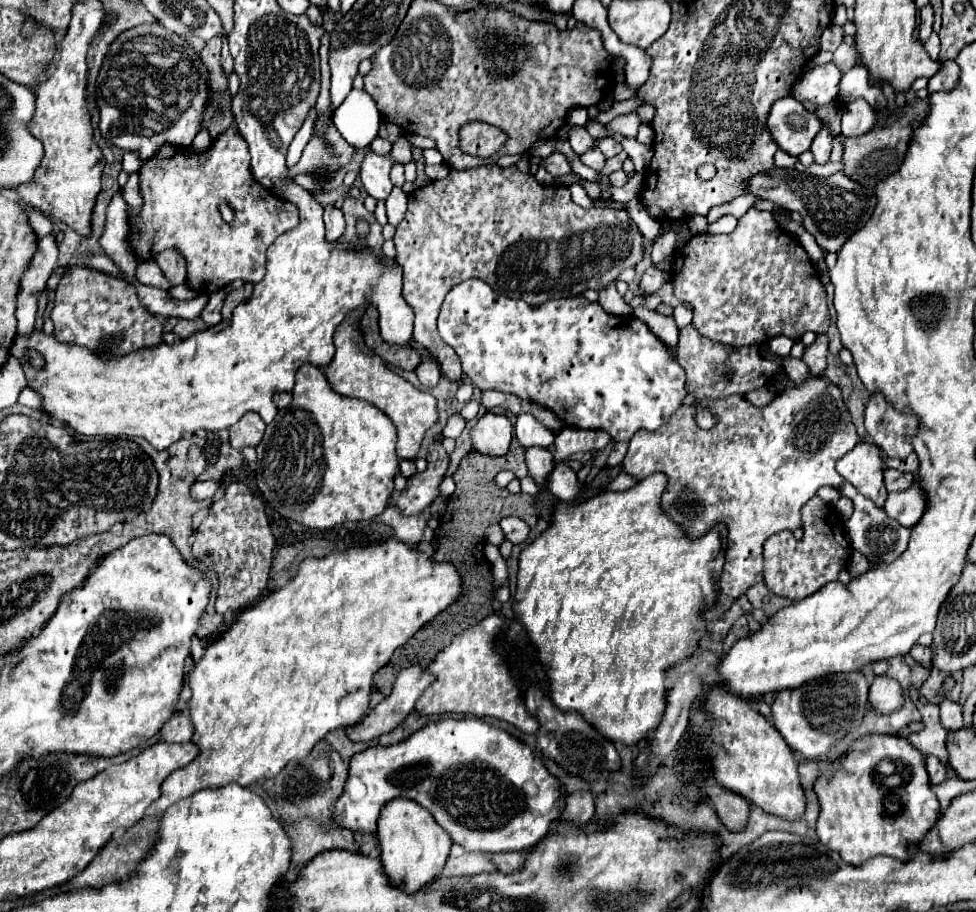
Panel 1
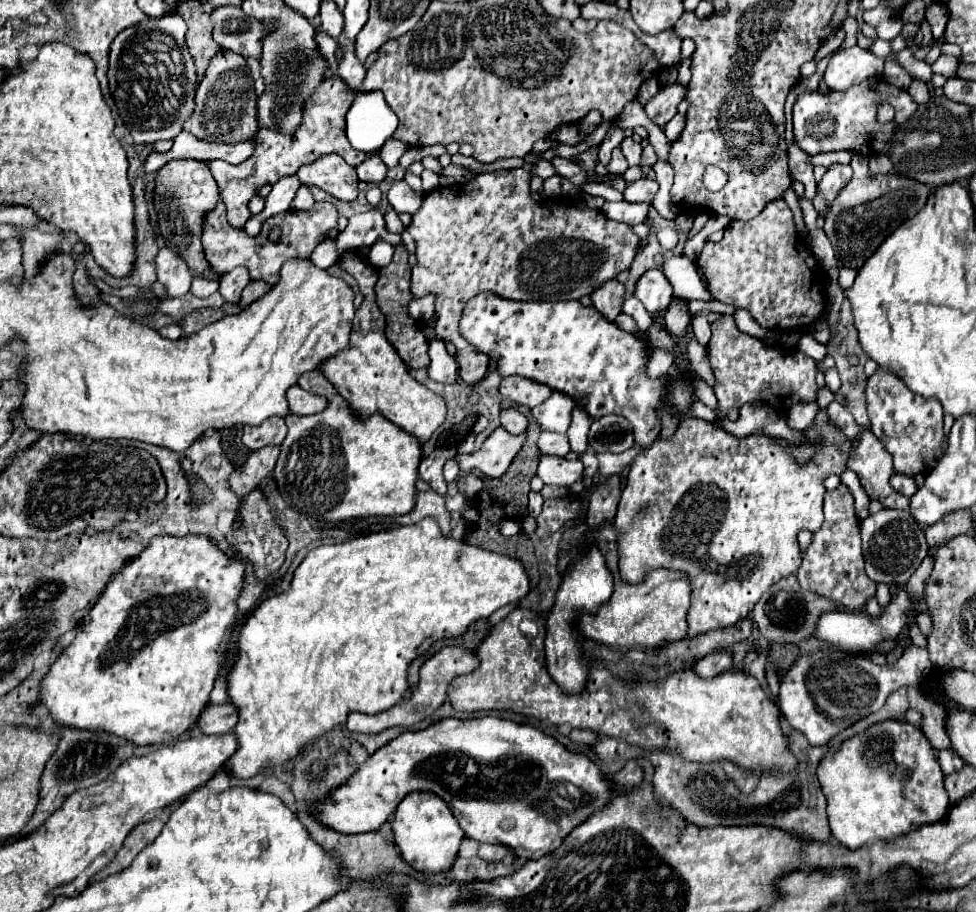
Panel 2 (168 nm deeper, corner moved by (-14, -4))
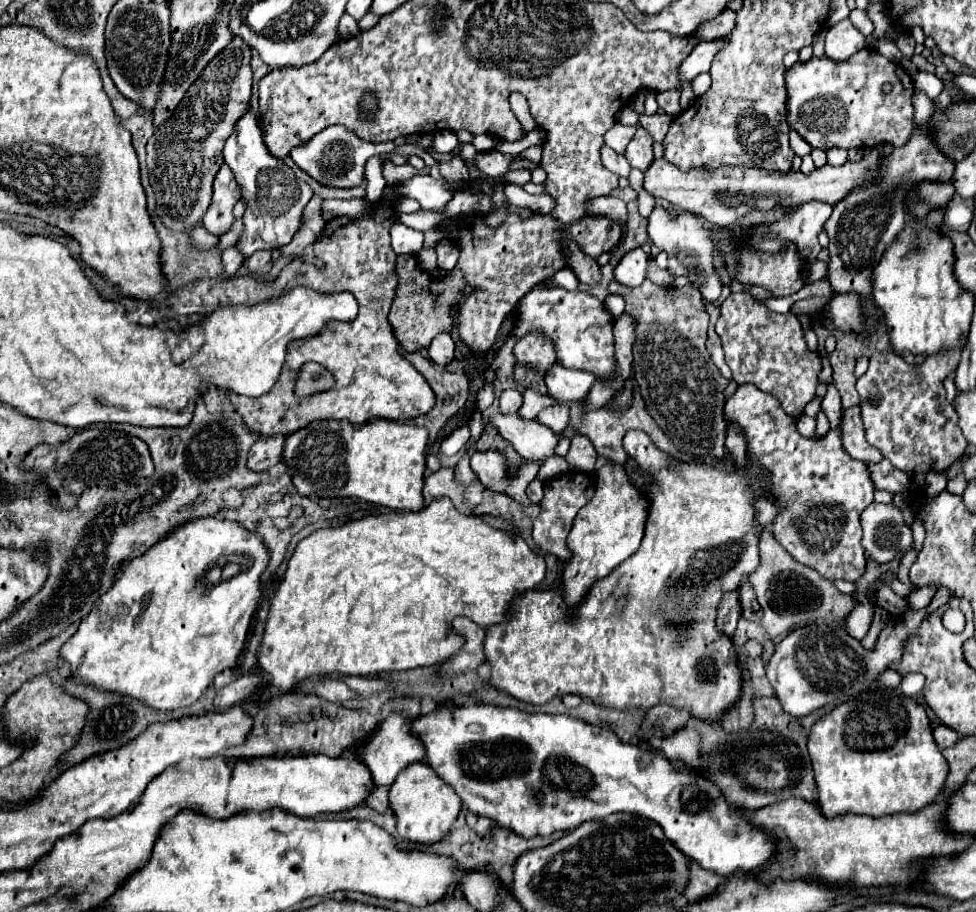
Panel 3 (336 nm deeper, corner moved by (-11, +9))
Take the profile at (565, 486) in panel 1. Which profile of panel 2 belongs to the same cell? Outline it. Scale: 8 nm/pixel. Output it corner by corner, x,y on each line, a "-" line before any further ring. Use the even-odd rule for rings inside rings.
540,455
538,463
538,477
548,485
570,487
572,483
580,481
584,475
582,461
568,461
564,457
544,457

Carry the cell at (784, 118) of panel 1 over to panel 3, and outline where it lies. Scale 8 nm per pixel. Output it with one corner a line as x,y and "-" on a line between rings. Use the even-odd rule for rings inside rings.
863,48
859,50
857,54
853,54
849,60
845,62
835,62
827,56
821,56
821,58
811,58
809,62
797,62
795,66
791,66
785,74
785,88
787,88
787,124
791,130
795,130
807,144
811,144
811,148
821,148
821,150
829,150
829,148
873,148
873,146
879,146
883,142
891,142
893,146
905,146
907,140
911,138
911,118
913,118
913,104
911,104
911,98
913,98
913,92
915,92
915,86
913,86
913,78
895,62
887,60
885,56
881,56
877,50
873,48
-
883,84
891,84
891,92
885,94
883,92

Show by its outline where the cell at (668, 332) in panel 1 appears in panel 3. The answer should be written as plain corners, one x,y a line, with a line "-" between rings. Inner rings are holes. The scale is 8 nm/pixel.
633,248
615,266
613,270
615,280
623,286
639,286
639,282
645,280
647,264
649,264
649,256
641,248

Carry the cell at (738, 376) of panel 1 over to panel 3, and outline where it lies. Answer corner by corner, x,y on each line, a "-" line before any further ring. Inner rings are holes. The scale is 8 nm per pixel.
741,292
729,294
729,298
721,304
721,316
715,328
721,336
725,360
733,372
733,380
737,384
751,382
759,390
775,394
783,410
789,416
799,418
805,406
815,398
817,374
823,366
819,354
807,348
797,316
793,312
777,314
761,300

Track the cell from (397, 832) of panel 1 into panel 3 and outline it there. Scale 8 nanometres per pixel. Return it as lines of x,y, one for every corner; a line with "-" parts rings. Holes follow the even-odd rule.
413,762
411,766
403,768
389,790
389,800
397,816
399,834
411,842
421,844
439,842
449,832
461,810
461,798
425,762

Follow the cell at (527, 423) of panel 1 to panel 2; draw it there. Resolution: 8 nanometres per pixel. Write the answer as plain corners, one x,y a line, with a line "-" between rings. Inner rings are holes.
554,391
546,403
540,403
532,409
534,421
540,425
542,431
550,433
566,433
570,425
570,411
574,409
574,403
566,399
560,391

